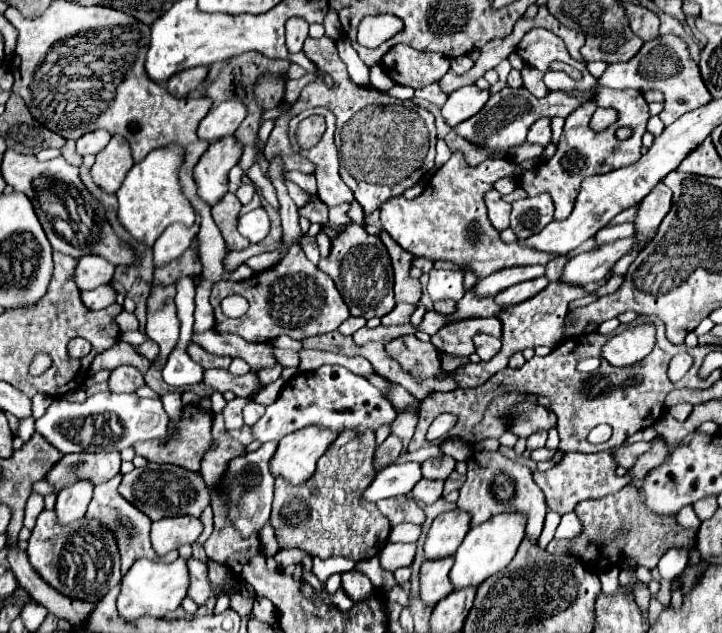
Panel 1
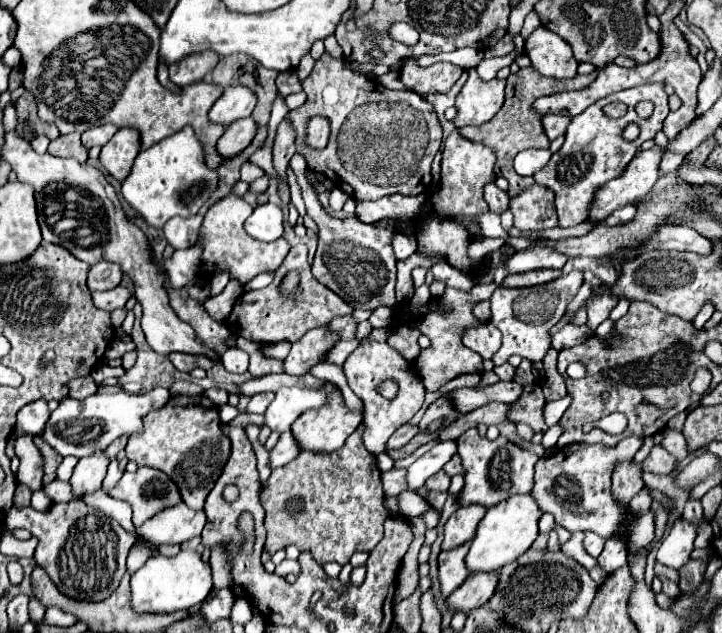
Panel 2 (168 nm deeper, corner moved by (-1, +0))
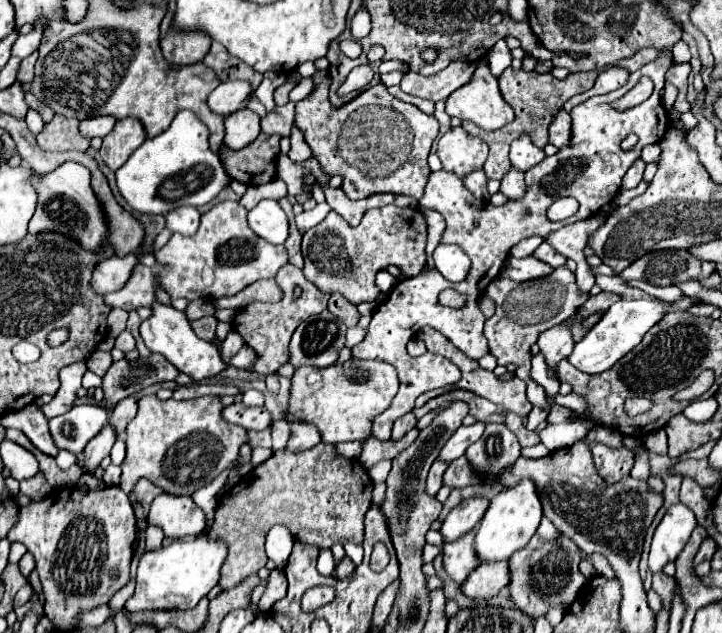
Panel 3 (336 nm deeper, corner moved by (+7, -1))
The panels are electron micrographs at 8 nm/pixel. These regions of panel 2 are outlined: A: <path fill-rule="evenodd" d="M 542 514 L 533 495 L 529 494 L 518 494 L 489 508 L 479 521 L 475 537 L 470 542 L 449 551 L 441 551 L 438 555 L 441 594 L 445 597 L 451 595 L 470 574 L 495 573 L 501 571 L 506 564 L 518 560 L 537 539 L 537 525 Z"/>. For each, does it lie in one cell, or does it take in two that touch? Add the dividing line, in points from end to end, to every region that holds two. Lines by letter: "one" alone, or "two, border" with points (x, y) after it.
A: two, border (470, 542), (463, 558), (464, 565), (469, 574)

